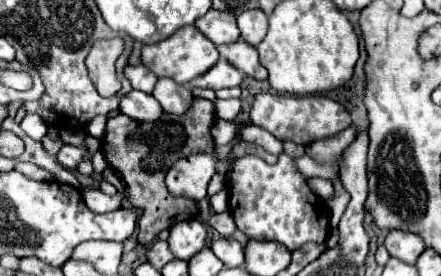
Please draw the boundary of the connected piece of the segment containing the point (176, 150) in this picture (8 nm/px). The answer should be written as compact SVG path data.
M196 98L192 106L184 114L162 114L154 122L138 122L124 114L116 114L108 118L106 134L102 138L102 154L116 170L116 174L126 184L126 200L142 212L138 226L138 242L144 246L150 246L156 236L170 228L176 222L188 220L198 216L198 204L190 198L176 198L168 192L164 184L164 176L168 168L190 154L208 152L214 148L214 136L212 136L212 124L214 124L214 104L210 100Z

